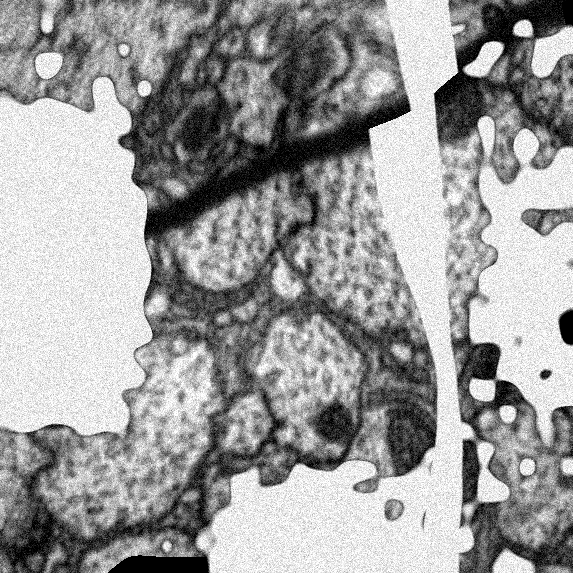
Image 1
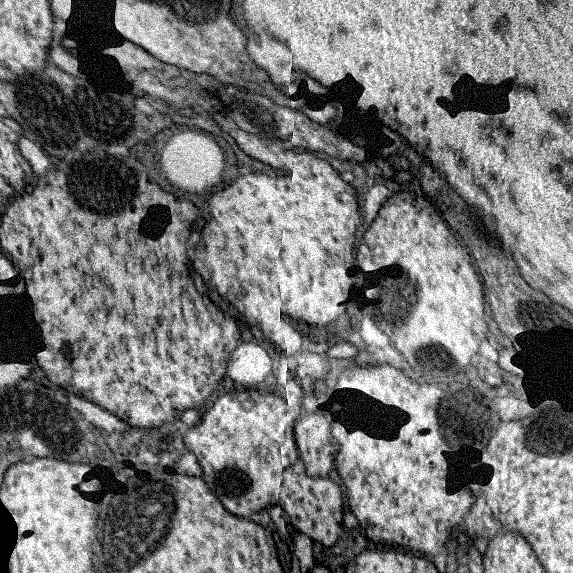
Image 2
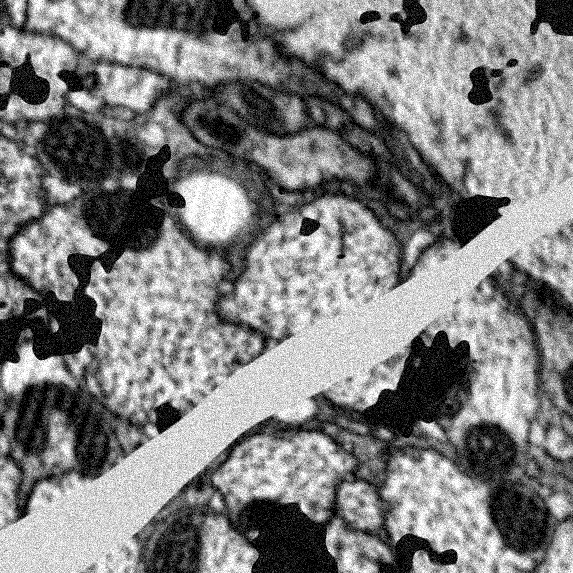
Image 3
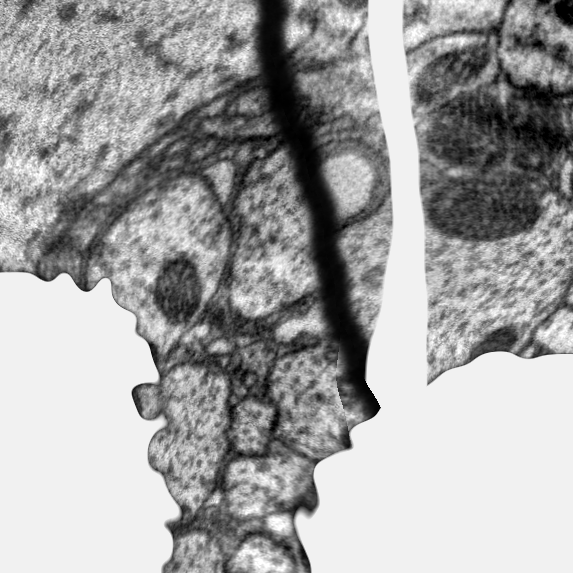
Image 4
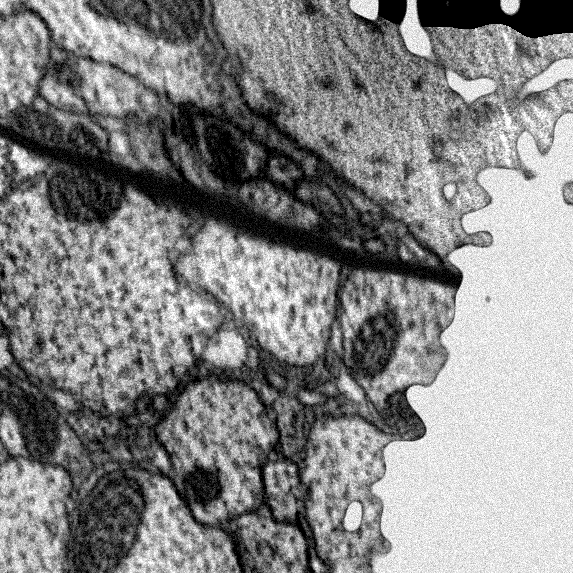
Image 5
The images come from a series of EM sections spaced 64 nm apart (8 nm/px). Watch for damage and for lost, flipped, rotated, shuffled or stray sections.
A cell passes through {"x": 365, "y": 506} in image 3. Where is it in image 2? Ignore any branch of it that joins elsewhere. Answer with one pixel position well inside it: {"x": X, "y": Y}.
{"x": 317, "y": 449}

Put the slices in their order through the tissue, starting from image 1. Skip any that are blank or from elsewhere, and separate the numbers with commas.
1, 3, 5, 2, 4

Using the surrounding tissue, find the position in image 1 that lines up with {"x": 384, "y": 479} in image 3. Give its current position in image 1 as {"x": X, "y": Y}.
{"x": 216, "y": 381}

